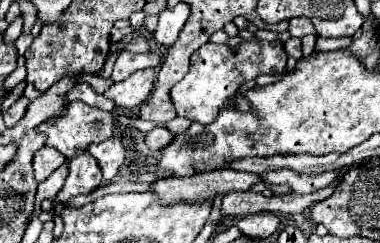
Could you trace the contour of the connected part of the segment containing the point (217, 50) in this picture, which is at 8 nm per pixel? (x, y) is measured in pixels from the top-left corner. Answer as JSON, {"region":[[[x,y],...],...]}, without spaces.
{"region":[[[242,41],[236,51],[230,51],[226,45],[206,43],[190,59],[190,69],[182,81],[178,81],[170,95],[176,105],[178,117],[186,117],[198,123],[212,123],[216,113],[226,107],[238,93],[244,81],[256,79],[258,75],[278,75],[286,71],[286,59],[282,41]]]}

